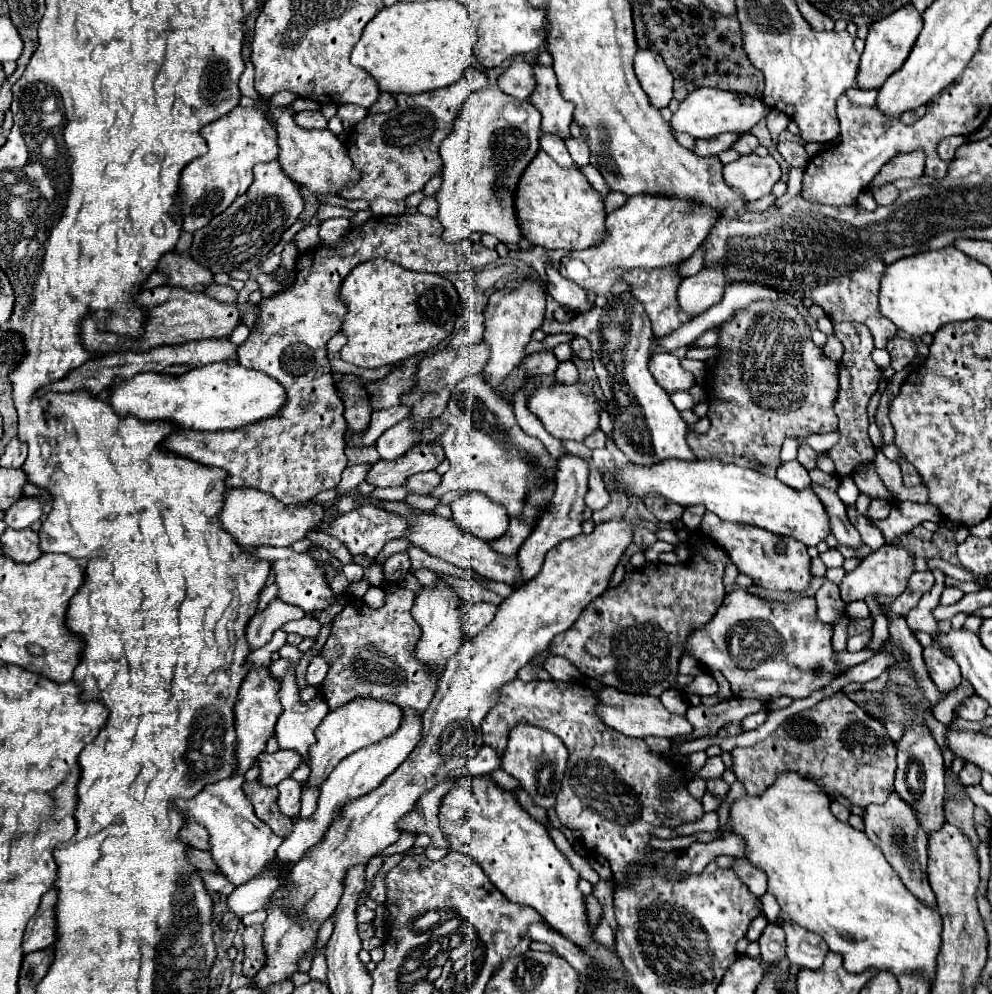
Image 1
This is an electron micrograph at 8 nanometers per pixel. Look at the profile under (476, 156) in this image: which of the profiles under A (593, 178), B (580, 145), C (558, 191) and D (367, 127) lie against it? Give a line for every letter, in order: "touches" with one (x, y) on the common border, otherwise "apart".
A: apart
B: apart
C: touches (515, 193)
D: touches (452, 127)

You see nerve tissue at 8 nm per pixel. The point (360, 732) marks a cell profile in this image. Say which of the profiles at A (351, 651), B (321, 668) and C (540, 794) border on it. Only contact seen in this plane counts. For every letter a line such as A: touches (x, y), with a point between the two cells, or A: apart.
A: touches (371, 698)
B: apart
C: apart

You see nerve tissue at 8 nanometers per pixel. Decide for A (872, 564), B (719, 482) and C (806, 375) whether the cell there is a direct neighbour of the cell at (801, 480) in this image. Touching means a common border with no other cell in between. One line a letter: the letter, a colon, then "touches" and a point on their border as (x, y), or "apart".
A: apart
B: touches (790, 486)
C: touches (777, 469)

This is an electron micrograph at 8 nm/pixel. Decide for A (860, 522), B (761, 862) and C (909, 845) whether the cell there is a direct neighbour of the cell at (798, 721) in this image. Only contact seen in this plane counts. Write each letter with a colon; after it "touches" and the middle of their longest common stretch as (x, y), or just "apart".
A: apart
B: touches (793, 772)
C: touches (881, 803)

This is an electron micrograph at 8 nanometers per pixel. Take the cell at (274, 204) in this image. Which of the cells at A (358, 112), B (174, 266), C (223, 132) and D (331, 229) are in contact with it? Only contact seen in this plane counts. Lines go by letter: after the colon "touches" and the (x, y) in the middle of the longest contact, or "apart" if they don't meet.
A: apart
B: touches (200, 264)
C: touches (237, 197)
D: apart

